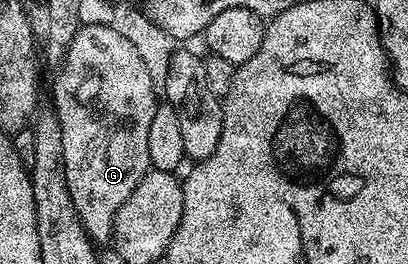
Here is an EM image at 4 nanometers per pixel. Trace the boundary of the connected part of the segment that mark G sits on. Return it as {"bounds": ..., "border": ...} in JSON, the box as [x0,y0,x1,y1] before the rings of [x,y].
{"bounds":[53,24,157,246],"border":[[[88,24],[80,27],[68,46],[67,55],[61,61],[63,69],[55,80],[53,103],[61,122],[61,143],[65,146],[65,182],[88,236],[99,246],[112,239],[117,210],[121,210],[129,194],[137,190],[141,178],[152,171],[149,125],[153,123],[157,107],[157,84],[151,79],[143,57],[133,42],[127,41],[115,26]]]}

